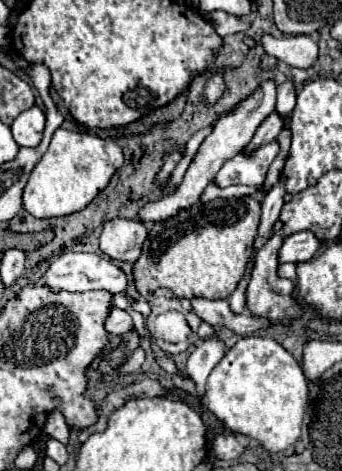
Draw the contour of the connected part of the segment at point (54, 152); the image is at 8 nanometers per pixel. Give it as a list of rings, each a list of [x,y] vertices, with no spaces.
[[[57,129],[47,153],[39,159],[23,189],[23,207],[37,219],[63,217],[85,209],[99,191],[103,191],[111,175],[123,165],[123,151],[113,139],[101,139],[89,133]]]

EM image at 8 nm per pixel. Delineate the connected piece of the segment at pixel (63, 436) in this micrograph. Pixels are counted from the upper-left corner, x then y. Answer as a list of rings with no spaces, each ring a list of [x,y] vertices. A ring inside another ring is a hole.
[[[59,411],[49,413],[43,431],[45,431],[49,437],[53,437],[53,439],[65,443],[65,445],[69,443],[69,427],[65,425],[65,419],[63,419],[63,415],[61,415]]]

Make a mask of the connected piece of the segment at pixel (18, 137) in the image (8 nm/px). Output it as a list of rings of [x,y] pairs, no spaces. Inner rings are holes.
[[[37,105],[23,111],[11,125],[13,139],[19,147],[37,147],[41,143],[43,129],[45,129],[45,113]]]

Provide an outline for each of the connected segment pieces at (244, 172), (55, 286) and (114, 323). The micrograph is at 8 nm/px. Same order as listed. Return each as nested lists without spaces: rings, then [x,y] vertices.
[[[267,143],[257,147],[253,153],[237,153],[237,157],[229,159],[213,179],[217,187],[229,187],[229,185],[261,185],[269,165],[273,163],[275,155],[279,151],[279,143]]]
[[[65,253],[53,261],[53,265],[45,273],[45,283],[53,291],[91,291],[105,289],[109,293],[125,293],[127,295],[127,275],[107,257],[95,253]]]
[[[113,307],[107,321],[105,321],[105,329],[107,333],[115,333],[115,335],[125,335],[129,331],[133,331],[133,321],[129,317],[127,311]]]

